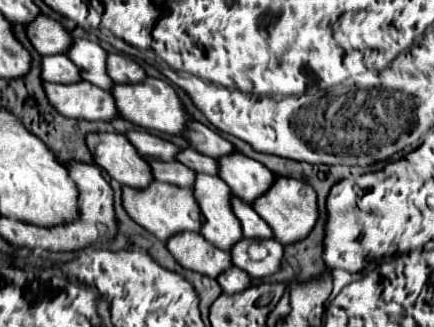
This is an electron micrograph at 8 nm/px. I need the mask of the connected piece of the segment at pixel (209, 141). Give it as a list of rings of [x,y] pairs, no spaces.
[[[200,122],[188,124],[188,132],[184,132],[184,138],[192,144],[192,148],[196,148],[198,152],[204,152],[206,156],[212,156],[216,160],[236,152],[234,146],[228,140],[224,140],[216,130],[208,128]]]

